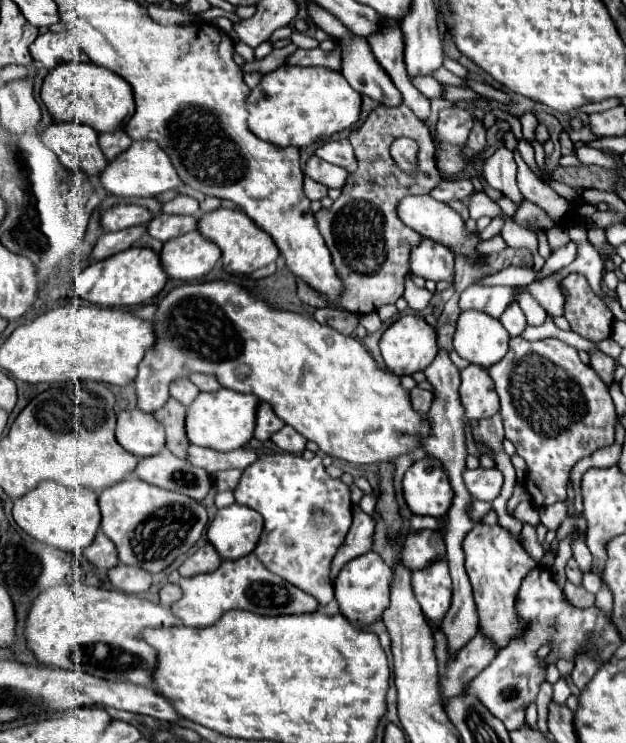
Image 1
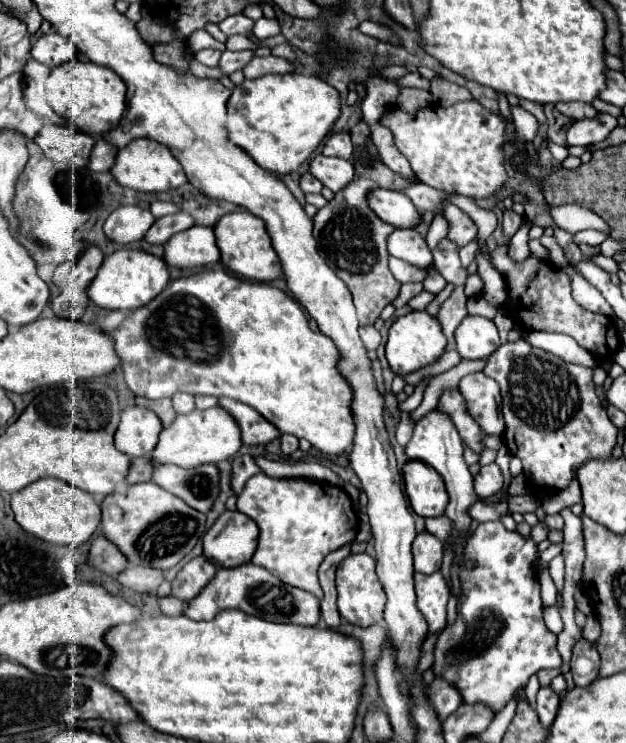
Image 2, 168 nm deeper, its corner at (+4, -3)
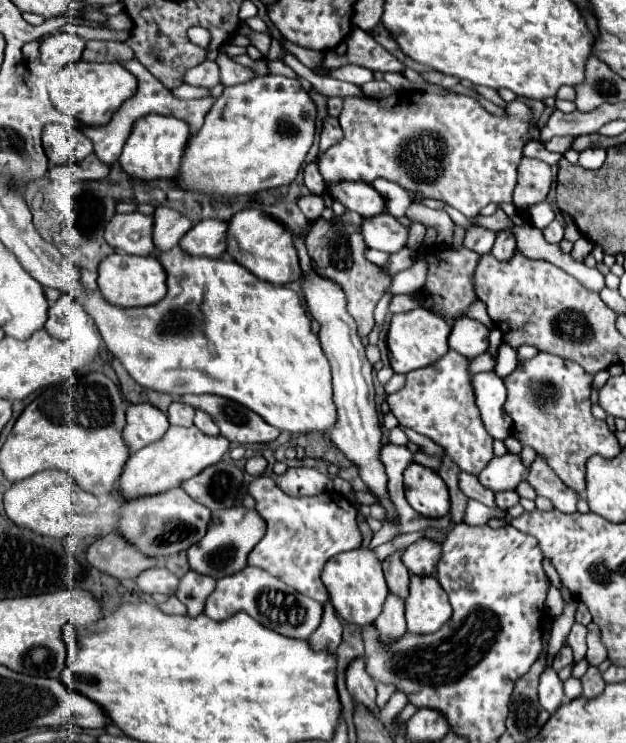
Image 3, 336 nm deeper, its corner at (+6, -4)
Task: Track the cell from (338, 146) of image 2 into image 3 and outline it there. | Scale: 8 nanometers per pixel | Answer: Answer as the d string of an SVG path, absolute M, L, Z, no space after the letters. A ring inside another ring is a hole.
M327 117L323 131L321 131L321 145L319 145L319 153L325 153L329 147L337 145L343 139L343 129L339 125L339 119L335 117Z

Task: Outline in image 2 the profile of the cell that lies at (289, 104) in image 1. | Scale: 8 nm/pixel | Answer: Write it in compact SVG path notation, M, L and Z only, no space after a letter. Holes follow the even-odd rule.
M305 72L267 74L239 84L227 102L227 138L275 176L295 172L339 118L339 92Z

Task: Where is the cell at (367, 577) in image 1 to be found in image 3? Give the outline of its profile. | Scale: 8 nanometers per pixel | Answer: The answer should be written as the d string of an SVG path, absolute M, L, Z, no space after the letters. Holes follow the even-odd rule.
M355 549L349 553L339 553L337 557L329 559L321 573L321 581L329 591L329 597L337 615L347 623L355 623L359 627L371 625L375 621L375 617L381 613L383 603L389 595L389 589L381 571L381 561L375 557L371 549Z

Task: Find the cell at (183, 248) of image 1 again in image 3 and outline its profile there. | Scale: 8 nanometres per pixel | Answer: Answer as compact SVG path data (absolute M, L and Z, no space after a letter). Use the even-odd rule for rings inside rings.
M213 219L201 221L181 237L179 249L191 257L221 259L225 255L225 231L227 223Z

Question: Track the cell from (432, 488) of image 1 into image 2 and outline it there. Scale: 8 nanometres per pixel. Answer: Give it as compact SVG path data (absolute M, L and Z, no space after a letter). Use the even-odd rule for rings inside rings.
M409 460L403 466L403 480L409 504L419 516L433 518L445 514L449 494L445 490L443 478L439 472L435 472L435 468L427 466L425 462Z

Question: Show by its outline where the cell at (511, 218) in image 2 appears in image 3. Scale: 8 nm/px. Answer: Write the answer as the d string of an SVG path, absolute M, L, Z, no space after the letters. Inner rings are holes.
M507 229L507 231L499 231L495 245L491 249L491 253L499 259L499 261L507 261L515 251L515 235Z

